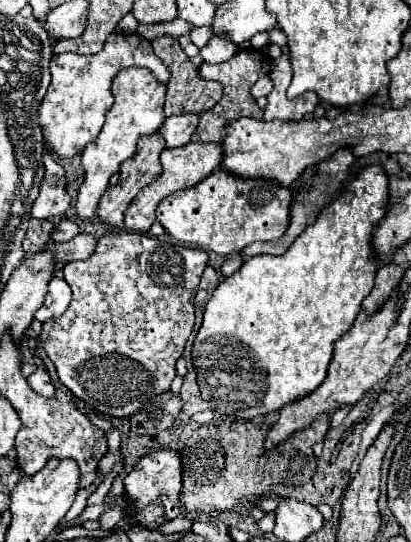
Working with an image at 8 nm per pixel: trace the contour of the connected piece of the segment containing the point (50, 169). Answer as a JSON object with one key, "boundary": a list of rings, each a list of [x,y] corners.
{"boundary":[[[47,147],[43,153],[43,163],[45,163],[45,181],[31,209],[31,215],[39,221],[49,219],[53,215],[63,215],[71,203],[71,197],[67,195],[67,189],[65,189],[67,185],[65,171],[59,163],[51,159],[51,155],[47,153]]]}

